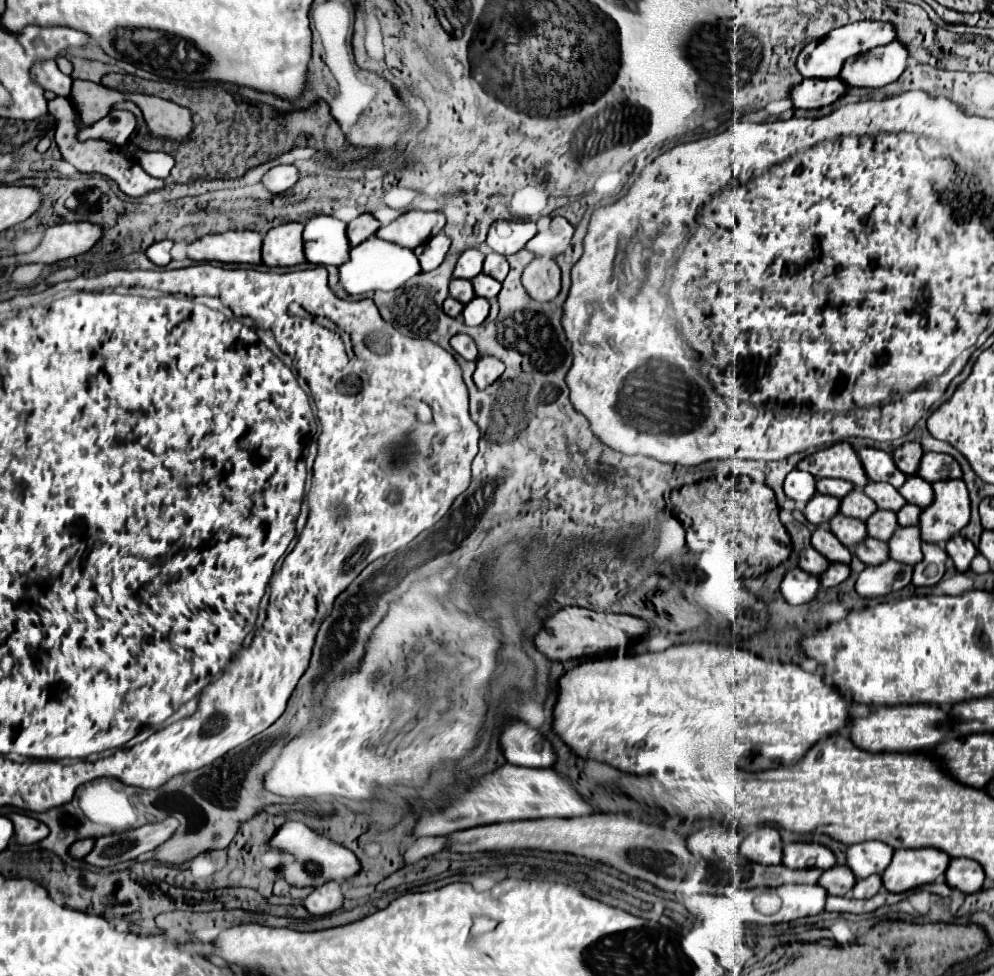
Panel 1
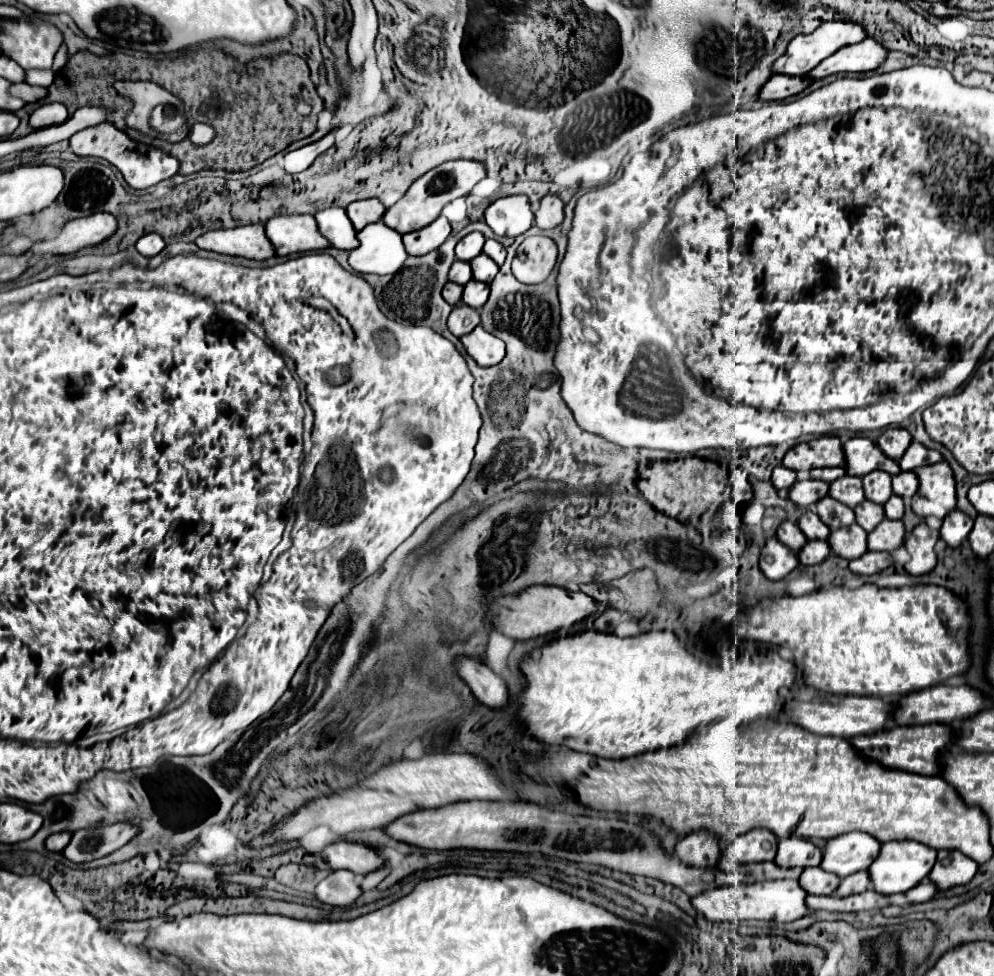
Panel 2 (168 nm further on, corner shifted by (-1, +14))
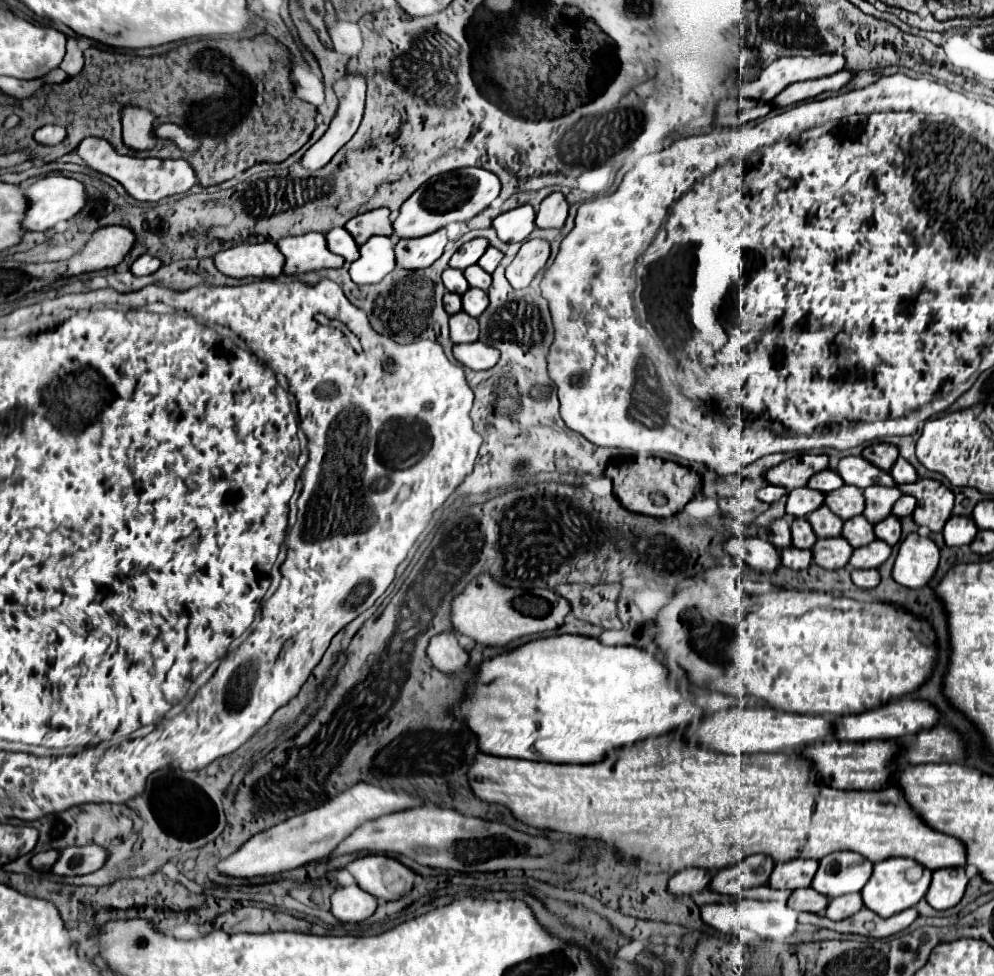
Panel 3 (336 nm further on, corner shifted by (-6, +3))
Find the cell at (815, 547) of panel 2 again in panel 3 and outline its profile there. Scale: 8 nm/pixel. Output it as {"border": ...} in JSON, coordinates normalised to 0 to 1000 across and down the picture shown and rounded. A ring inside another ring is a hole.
{"border":[[[791,560],[791,563],[785,565],[785,573],[787,573],[789,581],[805,585],[805,583],[811,583],[815,579],[815,565],[813,563]]]}

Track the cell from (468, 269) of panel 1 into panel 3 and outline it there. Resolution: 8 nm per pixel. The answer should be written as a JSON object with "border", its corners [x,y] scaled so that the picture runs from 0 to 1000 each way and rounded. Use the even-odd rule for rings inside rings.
{"border":[[[485,243],[475,245],[475,247],[467,249],[467,251],[455,261],[455,265],[453,265],[451,272],[457,274],[457,276],[473,274],[473,272],[477,272],[477,269],[487,261],[489,253],[491,253],[491,245],[485,245]]]}

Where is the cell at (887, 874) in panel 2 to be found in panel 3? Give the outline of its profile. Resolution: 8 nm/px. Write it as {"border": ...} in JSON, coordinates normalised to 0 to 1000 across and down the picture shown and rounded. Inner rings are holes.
{"border":[[[899,878],[899,880],[879,884],[877,899],[873,901],[873,905],[867,911],[869,929],[875,931],[875,933],[881,933],[887,940],[901,938],[901,935],[905,935],[909,931],[920,929],[932,917],[932,913],[936,909],[936,901],[938,901],[938,892],[932,892],[924,884],[920,884],[918,880]]]}

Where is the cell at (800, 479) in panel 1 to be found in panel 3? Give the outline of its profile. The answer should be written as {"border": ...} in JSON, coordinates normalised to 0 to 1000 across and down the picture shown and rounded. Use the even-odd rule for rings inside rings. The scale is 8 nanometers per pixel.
{"border":[[[771,497],[769,501],[761,503],[761,509],[763,509],[765,513],[769,513],[769,515],[779,515],[779,513],[783,513],[783,511],[789,509],[789,507],[791,507],[791,501],[781,499],[781,497]]]}

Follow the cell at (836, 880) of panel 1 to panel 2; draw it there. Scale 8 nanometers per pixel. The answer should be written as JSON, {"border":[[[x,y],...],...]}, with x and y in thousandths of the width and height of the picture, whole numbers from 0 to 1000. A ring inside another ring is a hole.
{"border":[[[818,887],[818,889],[810,889],[810,893],[806,895],[806,908],[814,914],[814,916],[838,916],[844,908],[846,900],[830,893],[826,887]]]}

